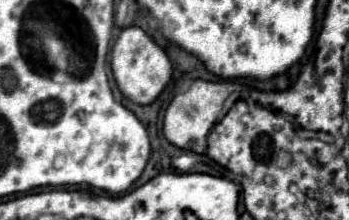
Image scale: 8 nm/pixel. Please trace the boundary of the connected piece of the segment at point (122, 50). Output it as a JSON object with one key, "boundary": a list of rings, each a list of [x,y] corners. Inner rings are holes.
{"boundary":[[[142,27],[122,29],[120,37],[116,39],[116,43],[112,47],[110,67],[112,67],[114,81],[118,83],[124,97],[128,97],[130,101],[140,103],[140,105],[152,103],[162,93],[162,89],[166,87],[166,83],[172,77],[172,63],[168,59],[168,55],[164,53],[164,49],[160,45],[154,43],[154,39],[150,35],[144,33]]]}

